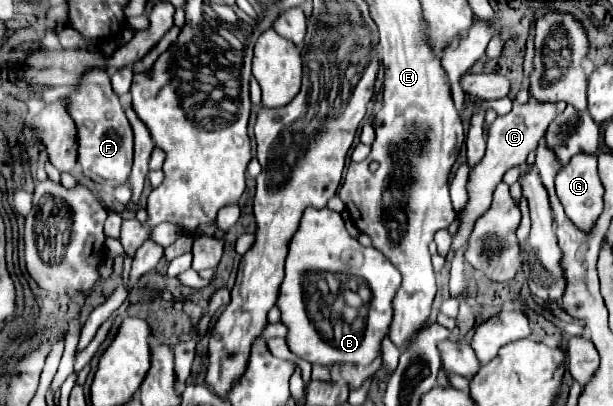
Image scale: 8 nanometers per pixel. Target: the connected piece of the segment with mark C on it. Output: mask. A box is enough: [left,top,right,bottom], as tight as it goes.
[451,100,567,250]

